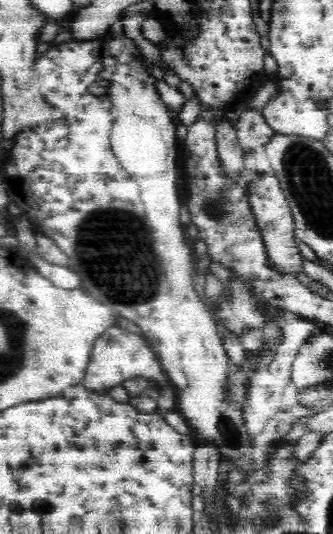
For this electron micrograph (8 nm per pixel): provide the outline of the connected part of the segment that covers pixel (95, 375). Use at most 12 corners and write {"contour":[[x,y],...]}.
{"contour":[[112,325],[82,383],[105,392],[134,376],[165,380],[142,335]]}

